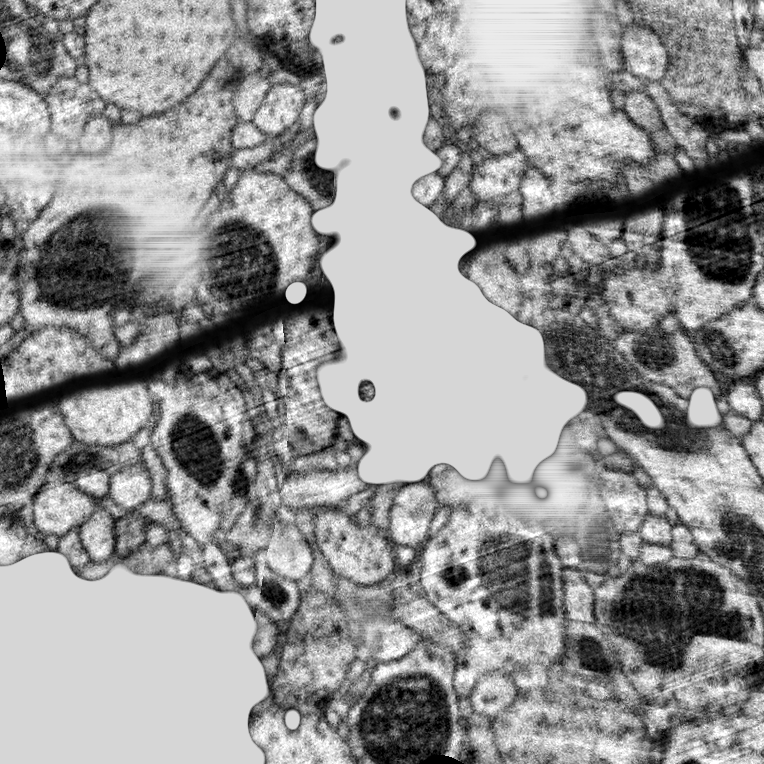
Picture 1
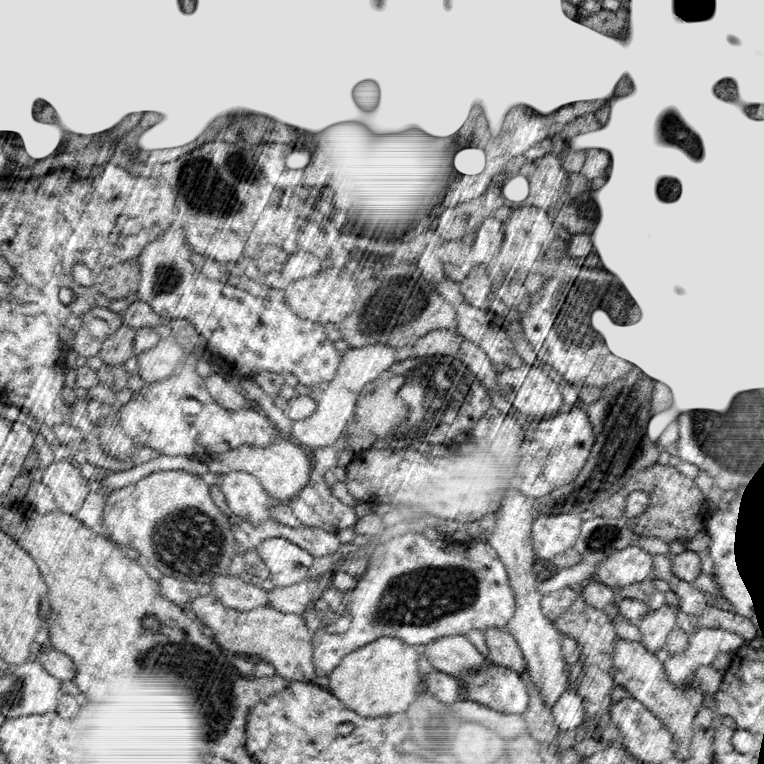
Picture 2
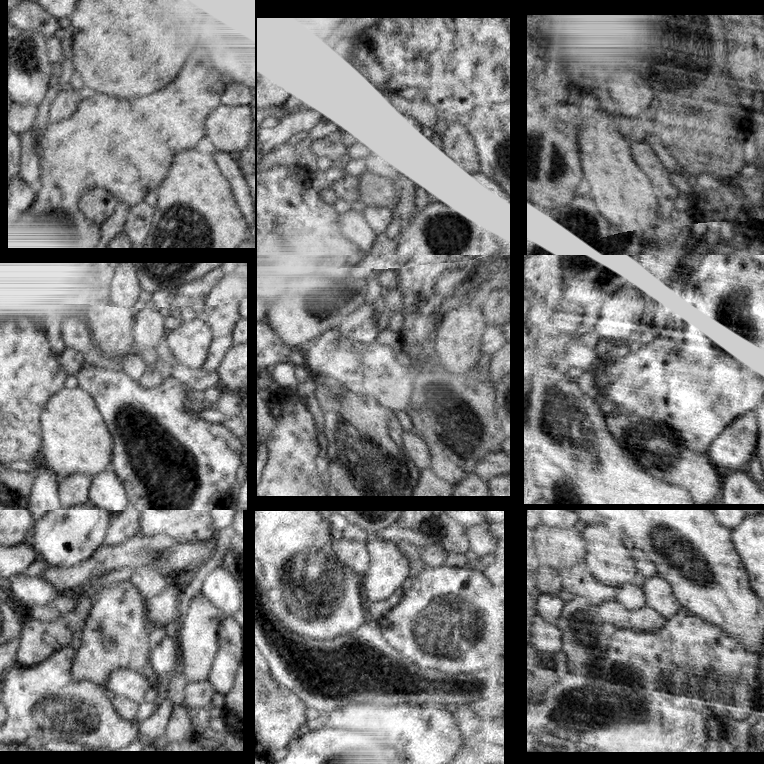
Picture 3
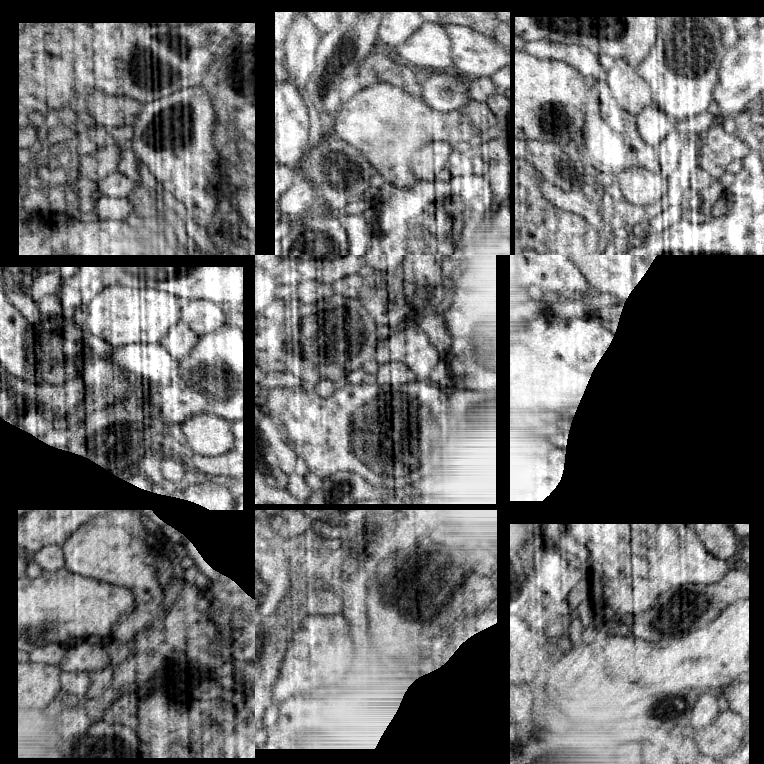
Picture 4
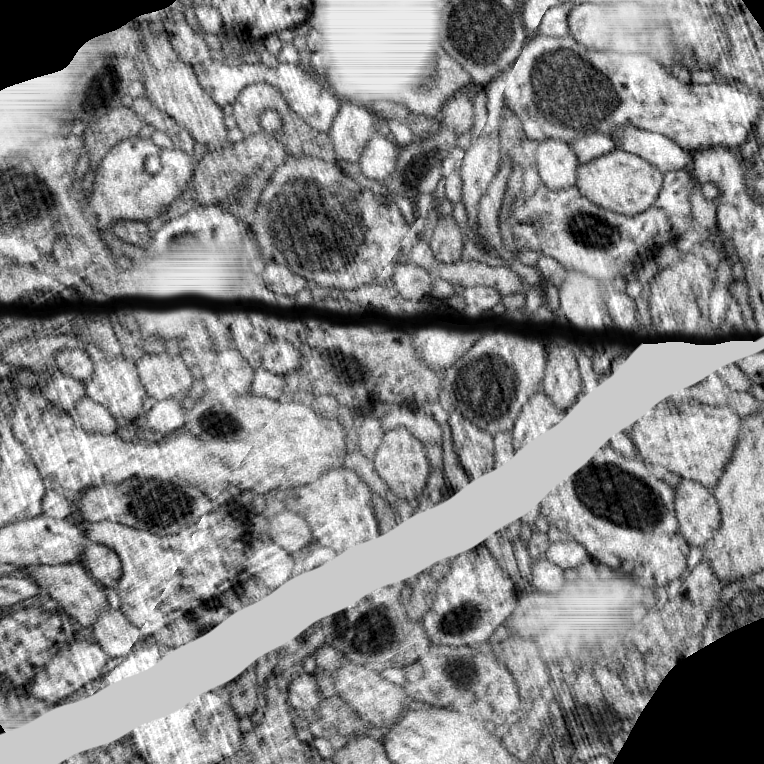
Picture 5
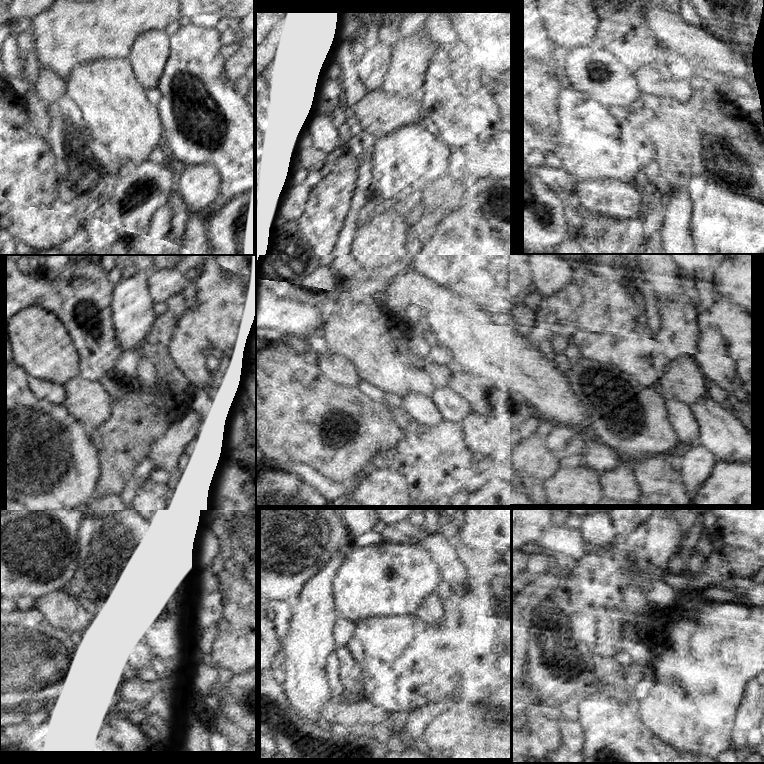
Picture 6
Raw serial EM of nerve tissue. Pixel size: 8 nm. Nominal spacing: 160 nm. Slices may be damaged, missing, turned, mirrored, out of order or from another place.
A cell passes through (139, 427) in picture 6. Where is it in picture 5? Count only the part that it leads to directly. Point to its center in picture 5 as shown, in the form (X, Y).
(514, 143)

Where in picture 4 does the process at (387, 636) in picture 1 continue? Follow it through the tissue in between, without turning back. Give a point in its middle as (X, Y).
(321, 650)

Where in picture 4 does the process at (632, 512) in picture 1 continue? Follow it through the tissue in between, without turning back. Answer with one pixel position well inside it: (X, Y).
(33, 684)

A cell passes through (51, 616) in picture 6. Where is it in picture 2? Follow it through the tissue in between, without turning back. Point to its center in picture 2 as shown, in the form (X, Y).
(655, 627)

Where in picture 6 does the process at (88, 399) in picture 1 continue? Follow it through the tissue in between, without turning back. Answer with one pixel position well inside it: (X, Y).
(41, 346)

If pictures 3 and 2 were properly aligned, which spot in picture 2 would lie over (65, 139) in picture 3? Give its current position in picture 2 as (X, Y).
(82, 661)

